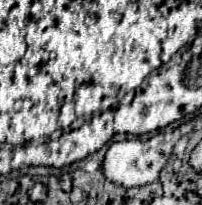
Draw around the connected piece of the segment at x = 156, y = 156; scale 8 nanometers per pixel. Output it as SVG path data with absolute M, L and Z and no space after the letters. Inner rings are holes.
M175 128L175 130L161 130L153 136L149 136L147 140L123 140L123 142L113 142L105 154L103 160L103 174L109 182L121 184L121 186L145 186L151 184L159 178L167 158L171 156L173 144L175 140L179 140L179 136L183 134L183 128Z

